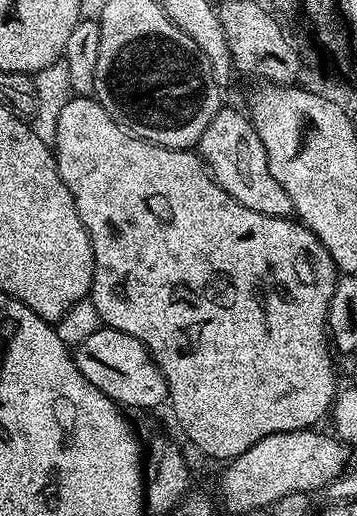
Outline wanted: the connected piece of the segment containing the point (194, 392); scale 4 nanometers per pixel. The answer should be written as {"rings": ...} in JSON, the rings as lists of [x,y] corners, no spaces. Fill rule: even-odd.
{"rings":[[[73,97],[65,109],[61,109],[61,117],[57,117],[53,150],[61,181],[65,181],[75,199],[77,213],[85,225],[93,249],[95,264],[89,298],[97,309],[99,322],[113,329],[121,329],[121,333],[129,333],[129,337],[137,337],[137,341],[149,349],[167,382],[169,408],[175,414],[180,429],[187,434],[186,442],[205,449],[208,460],[230,461],[245,453],[245,449],[257,445],[261,437],[286,431],[306,431],[319,425],[323,418],[328,418],[337,394],[335,367],[331,364],[333,351],[329,346],[327,330],[327,314],[335,292],[337,268],[325,245],[321,245],[310,229],[291,217],[245,209],[245,205],[221,189],[208,171],[207,164],[194,150],[172,149],[139,139],[122,127],[94,97]]]}

